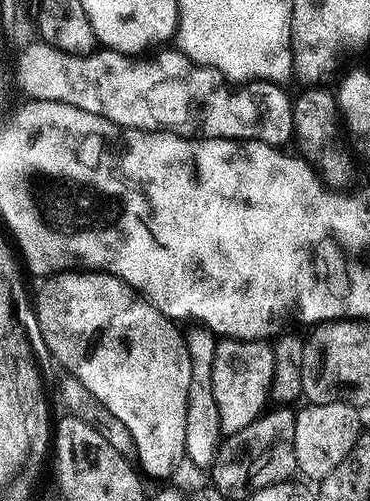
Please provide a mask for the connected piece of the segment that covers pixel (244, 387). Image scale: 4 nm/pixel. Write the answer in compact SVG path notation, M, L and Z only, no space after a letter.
M217 339L211 369L215 405L219 405L221 430L232 433L251 425L266 410L276 377L277 352L272 342L263 339Z

